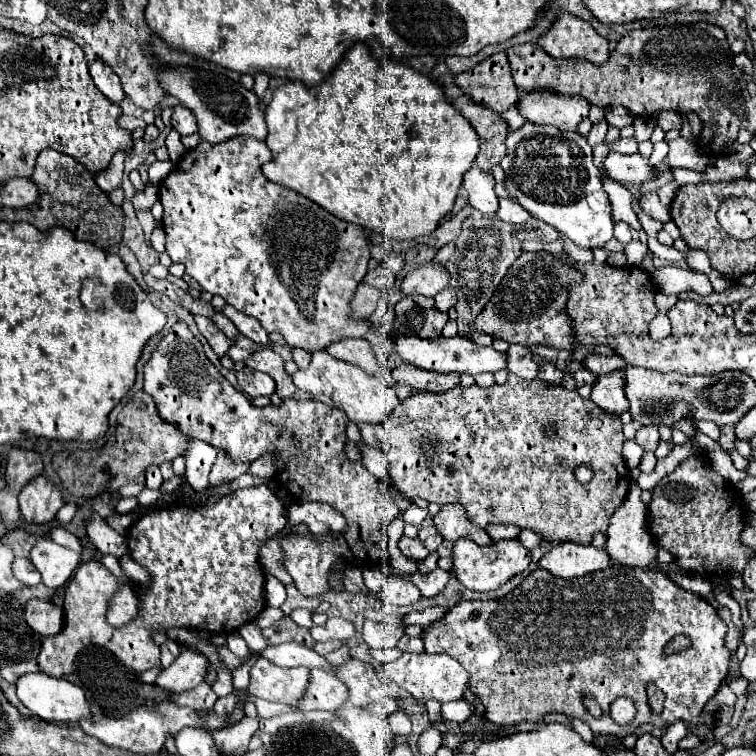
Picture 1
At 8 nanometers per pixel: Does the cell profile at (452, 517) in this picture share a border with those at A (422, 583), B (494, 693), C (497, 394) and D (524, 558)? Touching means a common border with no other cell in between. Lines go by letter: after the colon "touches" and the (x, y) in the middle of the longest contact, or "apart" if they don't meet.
A: apart
B: apart
C: touches (465, 513)
D: touches (472, 540)

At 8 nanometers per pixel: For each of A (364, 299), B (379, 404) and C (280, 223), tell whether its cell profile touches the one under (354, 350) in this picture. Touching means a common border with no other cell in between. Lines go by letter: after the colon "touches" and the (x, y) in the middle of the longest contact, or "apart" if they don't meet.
A: apart
B: touches (350, 363)
C: touches (342, 338)

